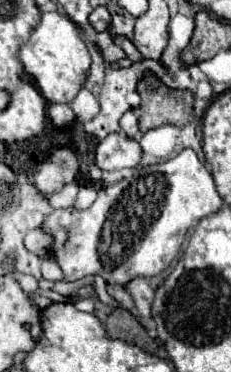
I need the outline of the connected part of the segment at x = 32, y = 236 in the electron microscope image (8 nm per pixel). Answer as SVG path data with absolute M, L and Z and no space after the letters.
M39 229L27 231L27 235L23 237L23 245L37 255L47 255L49 253L49 235L41 233Z

